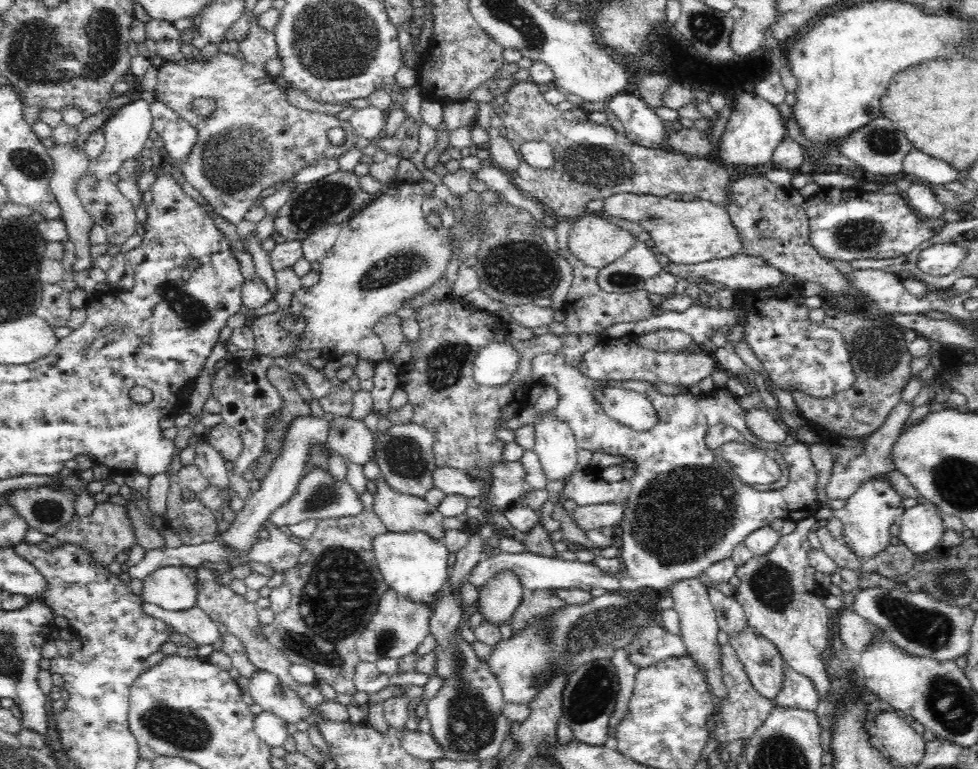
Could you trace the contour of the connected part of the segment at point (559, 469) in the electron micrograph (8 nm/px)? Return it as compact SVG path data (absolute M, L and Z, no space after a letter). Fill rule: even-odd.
M540 413L532 424L536 432L533 451L539 456L543 478L565 484L577 464L576 437L566 423L555 422L546 413Z

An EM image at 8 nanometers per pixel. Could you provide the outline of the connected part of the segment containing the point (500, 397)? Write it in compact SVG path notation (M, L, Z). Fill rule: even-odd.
M444 298L434 304L426 304L416 310L416 320L419 324L420 334L416 338L411 349L411 359L408 361L408 370L399 375L399 389L407 393L408 403L412 404L413 418L412 422L420 427L430 431L434 444L431 446L431 456L434 462L440 467L457 468L464 472L469 478L481 482L482 494L480 499L480 510L482 510L483 520L490 522L491 526L498 528L504 536L515 538L523 542L524 534L517 531L510 521L505 517L504 508L492 507L488 494L492 490L492 466L504 460L503 442L496 440L496 422L500 418L512 418L514 412L520 412L520 406L524 408L532 402L529 397L529 391L532 391L534 382L530 378L512 378L510 379L510 392L502 392L504 386L486 387L478 384L473 377L473 364L478 352L488 346L490 342L505 342L509 340L507 326L500 317L489 314L486 311L466 312L462 300L456 298Z

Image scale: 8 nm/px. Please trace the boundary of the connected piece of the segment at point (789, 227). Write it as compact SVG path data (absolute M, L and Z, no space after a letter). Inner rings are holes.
M742 176L738 180L728 180L726 193L733 203L725 207L733 221L734 228L740 232L742 241L749 256L756 256L766 263L780 268L789 276L796 276L802 282L816 282L825 291L834 296L848 293L862 304L865 298L859 298L855 290L847 284L846 273L838 271L829 260L820 257L818 252L809 244L811 232L809 217L800 206L792 204L789 190L770 182L765 176Z

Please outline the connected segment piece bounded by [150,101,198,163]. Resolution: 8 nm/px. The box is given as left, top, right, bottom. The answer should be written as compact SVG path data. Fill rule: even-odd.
M162 102L150 103L150 113L153 130L162 137L166 153L175 163L182 162L198 142L198 131Z

